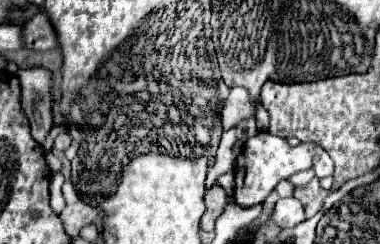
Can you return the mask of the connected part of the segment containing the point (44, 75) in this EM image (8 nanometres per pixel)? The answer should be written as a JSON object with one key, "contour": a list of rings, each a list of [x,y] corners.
{"contour":[[[34,67],[26,71],[18,71],[16,77],[22,85],[22,107],[30,119],[32,137],[42,145],[44,137],[52,129],[52,95],[50,81],[52,75],[48,69]]]}

